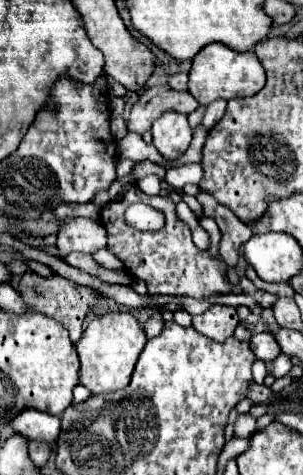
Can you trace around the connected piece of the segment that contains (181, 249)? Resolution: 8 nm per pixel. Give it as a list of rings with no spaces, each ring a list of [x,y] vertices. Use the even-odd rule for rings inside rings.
[[[131,186],[129,192],[123,196],[123,200],[109,202],[101,208],[101,224],[107,228],[109,244],[107,248],[125,264],[127,272],[133,278],[139,278],[147,284],[151,296],[191,296],[191,298],[209,298],[209,296],[221,296],[231,294],[233,286],[227,282],[227,266],[221,258],[211,256],[209,252],[199,250],[191,240],[191,230],[185,226],[183,220],[175,214],[175,204],[169,198],[161,196],[147,196],[137,186]],[[143,202],[165,216],[165,226],[161,230],[135,230],[125,222],[125,210],[131,204]]]

